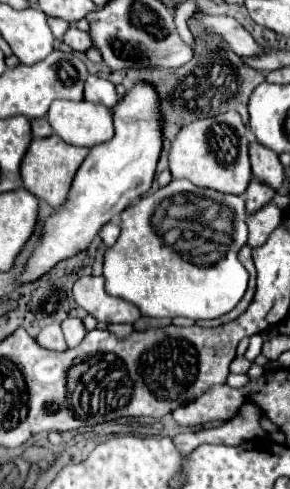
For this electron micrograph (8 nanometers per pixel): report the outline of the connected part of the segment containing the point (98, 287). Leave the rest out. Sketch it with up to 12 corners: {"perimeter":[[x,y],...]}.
{"perimeter":[[81,277],[75,301],[101,323],[135,323],[141,313],[107,295],[103,277]]}

